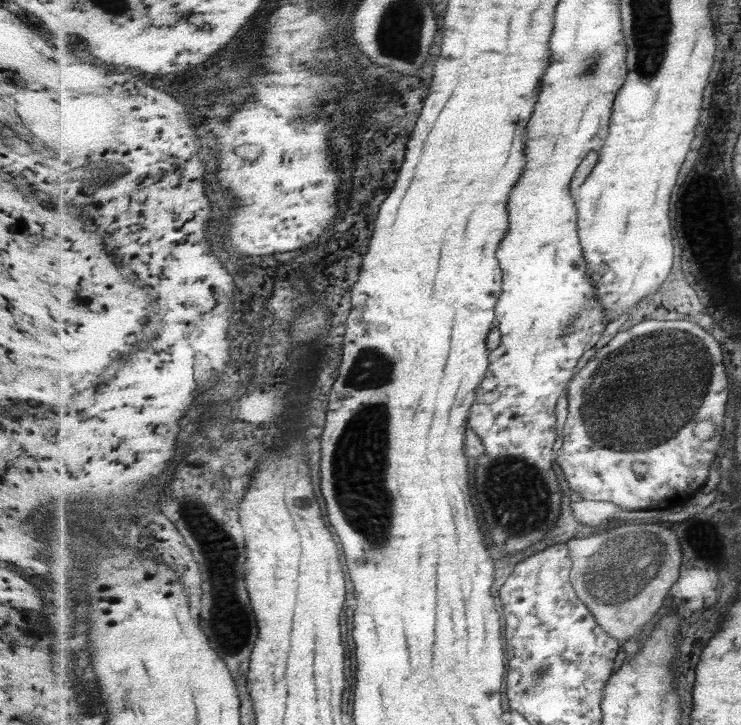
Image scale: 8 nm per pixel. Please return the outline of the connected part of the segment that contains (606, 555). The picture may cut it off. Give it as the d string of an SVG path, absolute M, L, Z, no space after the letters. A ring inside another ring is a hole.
M625 524L605 532L601 536L589 538L575 538L566 542L572 552L574 568L572 569L572 583L576 587L579 598L592 610L595 618L610 635L618 638L620 647L647 626L659 608L663 606L669 590L679 580L681 564L683 564L683 548L679 536L673 528L661 524Z

